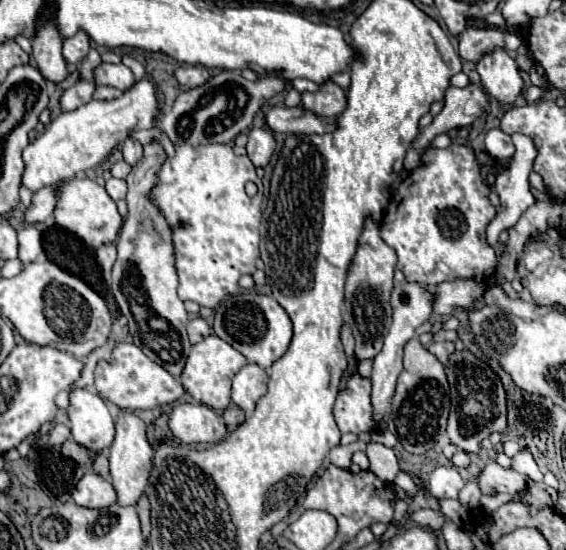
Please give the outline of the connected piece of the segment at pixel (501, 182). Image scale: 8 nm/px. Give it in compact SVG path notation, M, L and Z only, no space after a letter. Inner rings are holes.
M515 133L515 135L511 135L511 137L513 137L513 145L515 145L515 153L513 153L513 157L511 157L511 163L509 163L509 167L503 169L503 173L497 173L497 177L495 177L495 191L497 191L499 199L501 199L501 211L497 213L497 217L495 217L495 219L489 223L489 227L487 227L487 239L489 239L491 245L497 243L497 237L499 237L499 233L501 233L503 229L513 227L513 225L517 223L517 219L519 219L533 203L537 203L537 199L533 197L533 193L531 193L531 189L529 189L529 175L531 175L531 171L533 171L533 159L537 157L537 147L535 147L533 139L529 139L527 135Z

